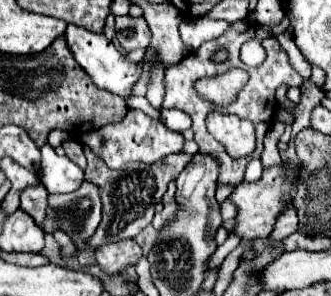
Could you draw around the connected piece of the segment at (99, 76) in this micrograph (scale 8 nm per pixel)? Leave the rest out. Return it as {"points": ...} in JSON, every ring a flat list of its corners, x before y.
{"points":[[67,25,65,33,63,33,75,61,91,75,93,83,101,89,107,89,107,91,113,91,121,97,127,97,131,95,131,87,135,85,135,81,139,79,139,73,141,73,141,65,139,63,131,63,127,61,119,51,117,47,103,35,103,33,91,33,83,27,75,27,75,25]]}

